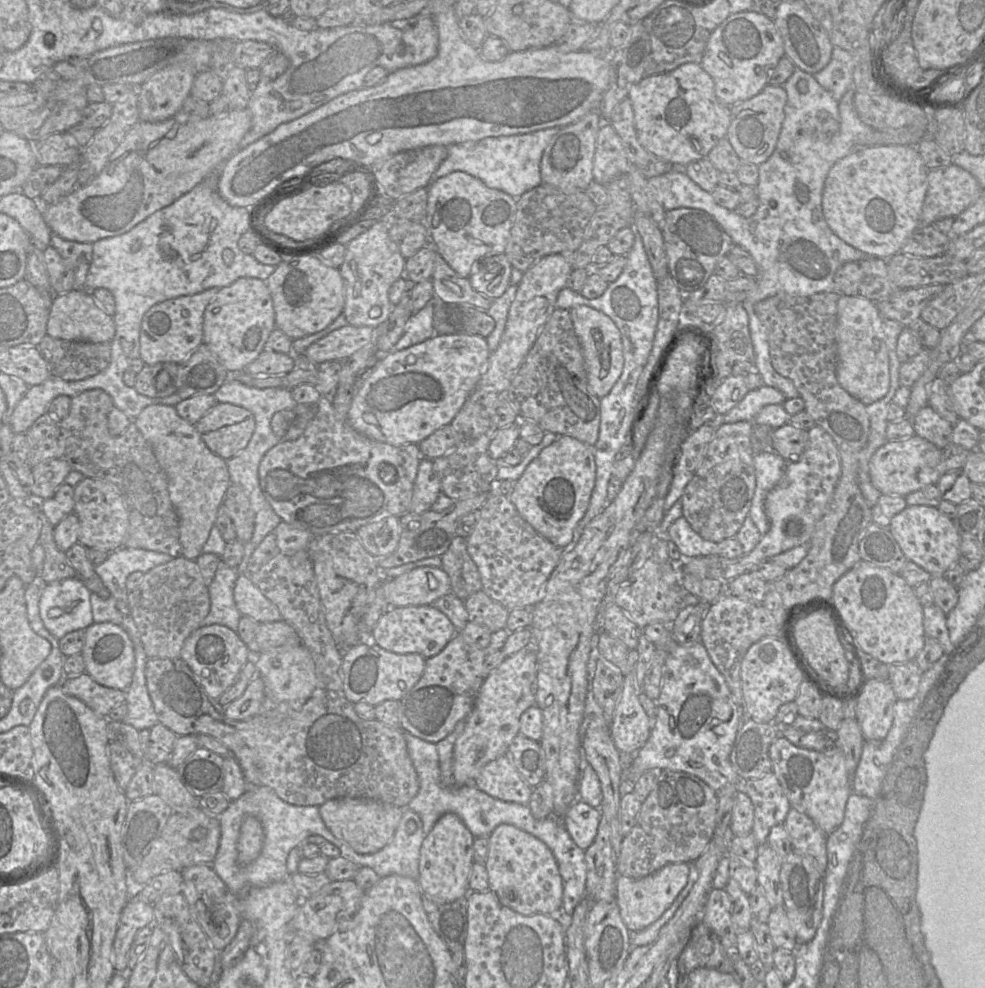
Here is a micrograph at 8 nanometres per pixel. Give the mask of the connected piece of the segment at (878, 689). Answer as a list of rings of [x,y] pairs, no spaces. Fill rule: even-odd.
[[[889,681],[868,682],[856,703],[856,720],[865,741],[880,741],[887,736],[897,700]]]

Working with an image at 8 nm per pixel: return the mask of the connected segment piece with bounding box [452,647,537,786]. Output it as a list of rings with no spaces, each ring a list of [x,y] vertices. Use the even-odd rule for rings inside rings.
[[[534,647],[507,656],[488,674],[472,711],[464,719],[464,730],[454,745],[452,769],[456,786],[472,784],[485,765],[507,753],[511,742],[519,734],[521,715],[536,704],[536,680],[537,654]]]

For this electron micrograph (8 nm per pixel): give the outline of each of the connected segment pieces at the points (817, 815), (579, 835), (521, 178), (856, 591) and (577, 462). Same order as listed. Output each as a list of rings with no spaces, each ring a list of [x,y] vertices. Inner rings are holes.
[[[780,735],[772,742],[769,757],[772,772],[783,788],[791,808],[811,818],[825,835],[835,831],[843,822],[845,807],[853,792],[841,749],[836,745],[823,752],[808,750],[793,745]]]
[[[575,801],[563,817],[563,823],[576,845],[588,849],[597,835],[602,814],[584,801]]]
[[[551,127],[528,134],[488,137],[477,142],[454,144],[448,147],[448,156],[433,175],[433,180],[461,171],[485,183],[492,189],[503,191],[514,198],[542,184],[540,162],[552,137],[561,127]]]
[[[861,560],[835,582],[831,601],[850,629],[857,648],[881,662],[891,665],[915,661],[922,650],[926,639],[923,624],[924,607],[919,602],[914,588],[908,585],[900,574]]]
[[[560,436],[526,467],[509,499],[526,522],[563,549],[572,541],[574,529],[587,511],[595,479],[594,446]]]

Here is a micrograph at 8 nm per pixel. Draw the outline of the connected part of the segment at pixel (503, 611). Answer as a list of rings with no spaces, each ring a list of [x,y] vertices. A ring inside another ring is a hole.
[[[483,590],[467,598],[465,607],[469,622],[487,627],[492,633],[506,627],[510,611],[490,598]]]

